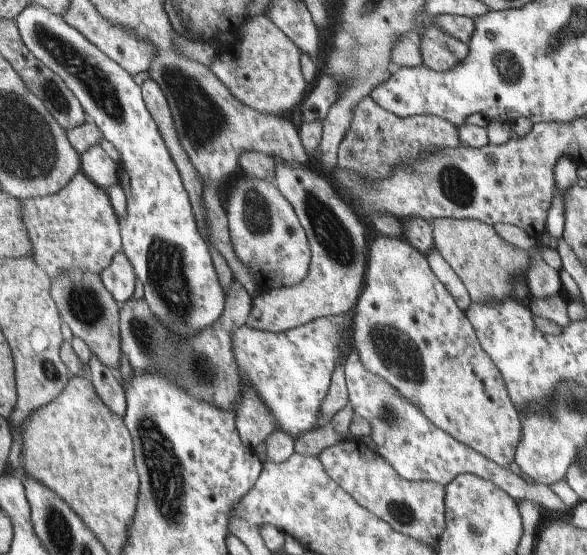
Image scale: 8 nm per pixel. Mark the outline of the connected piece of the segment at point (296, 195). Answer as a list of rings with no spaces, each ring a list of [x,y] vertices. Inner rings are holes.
[[[275,164],[274,184],[291,204],[309,245],[307,277],[299,285],[269,289],[252,298],[244,324],[257,331],[283,333],[319,317],[351,313],[363,285],[368,225],[313,167]]]

